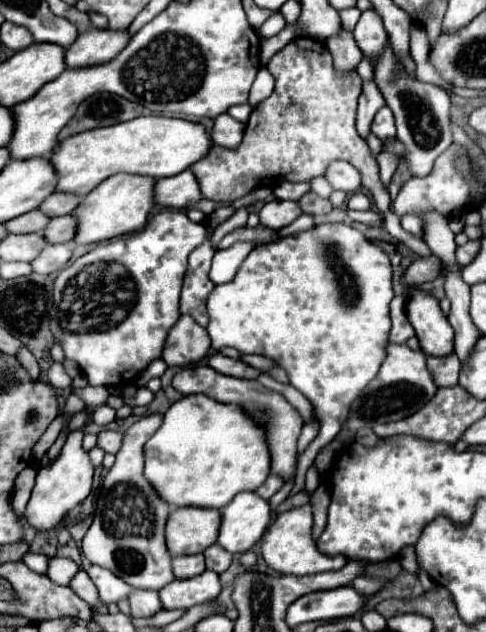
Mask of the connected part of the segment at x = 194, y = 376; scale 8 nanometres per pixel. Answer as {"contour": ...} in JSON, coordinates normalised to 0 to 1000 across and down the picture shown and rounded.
{"contour":[[[391,578],[391,581],[370,584],[358,593],[354,609],[374,625],[416,622],[416,625],[428,625],[432,631],[444,631],[453,638],[494,644],[510,660],[523,663],[523,669],[531,669],[543,679],[547,701],[551,701],[551,710],[556,710],[556,748],[576,752],[584,761],[601,758],[609,752],[609,733],[613,733],[609,698],[613,698],[613,688],[617,688],[617,679],[621,679],[626,666],[621,666],[621,657],[613,653],[613,647],[605,647],[584,631],[584,625],[547,616],[531,603],[510,603],[510,600],[502,603],[502,600],[457,593],[428,578]]]}

